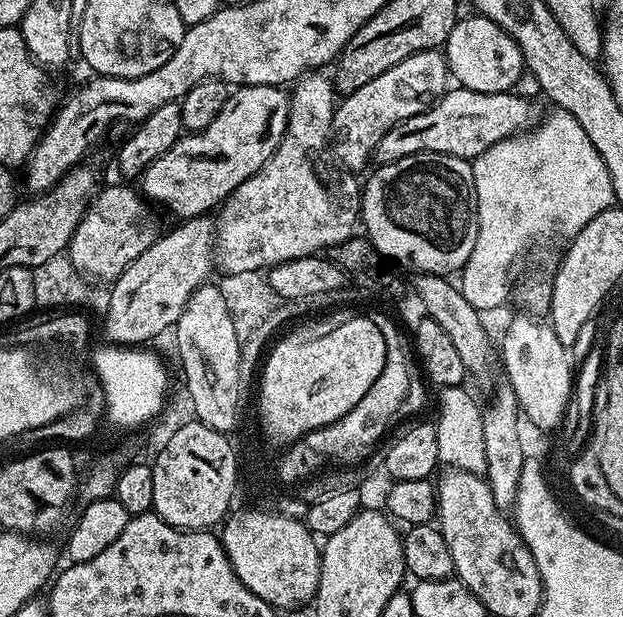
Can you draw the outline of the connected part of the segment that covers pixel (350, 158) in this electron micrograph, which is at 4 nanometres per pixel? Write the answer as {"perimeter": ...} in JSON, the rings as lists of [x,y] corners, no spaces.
{"perimeter":[[[435,49],[412,53],[412,57],[404,57],[400,65],[392,65],[392,69],[380,73],[380,77],[368,81],[368,85],[360,85],[360,89],[345,96],[334,108],[329,142],[333,158],[339,164],[342,162],[347,172],[358,173],[366,162],[373,160],[380,137],[400,121],[416,117],[416,113],[426,111],[441,99],[448,90],[446,79],[448,83],[450,78],[445,54]]]}

